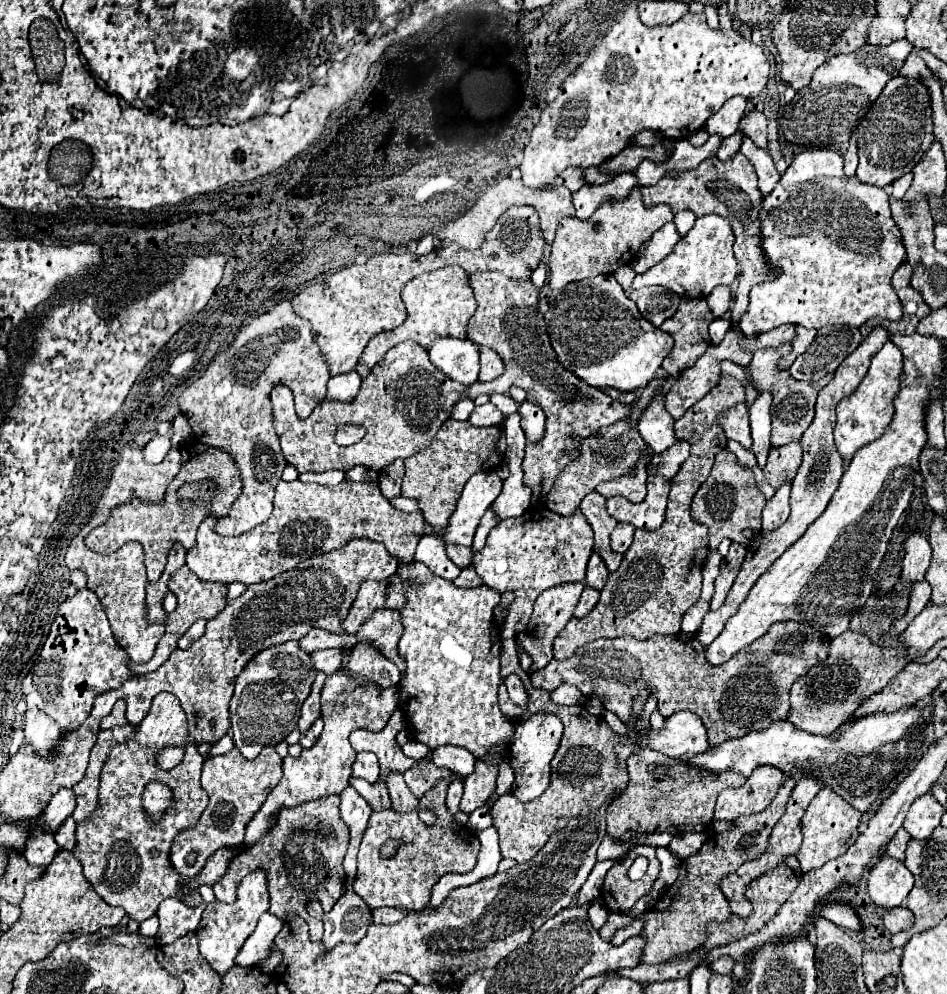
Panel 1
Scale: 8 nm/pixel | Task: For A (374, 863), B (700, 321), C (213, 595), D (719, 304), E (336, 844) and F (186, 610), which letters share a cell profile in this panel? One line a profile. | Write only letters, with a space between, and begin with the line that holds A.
A
B
C F
D
E

